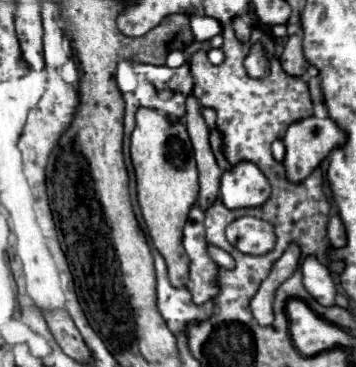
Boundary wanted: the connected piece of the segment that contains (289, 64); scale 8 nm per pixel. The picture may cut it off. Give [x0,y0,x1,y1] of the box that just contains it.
[282,34,308,76]

